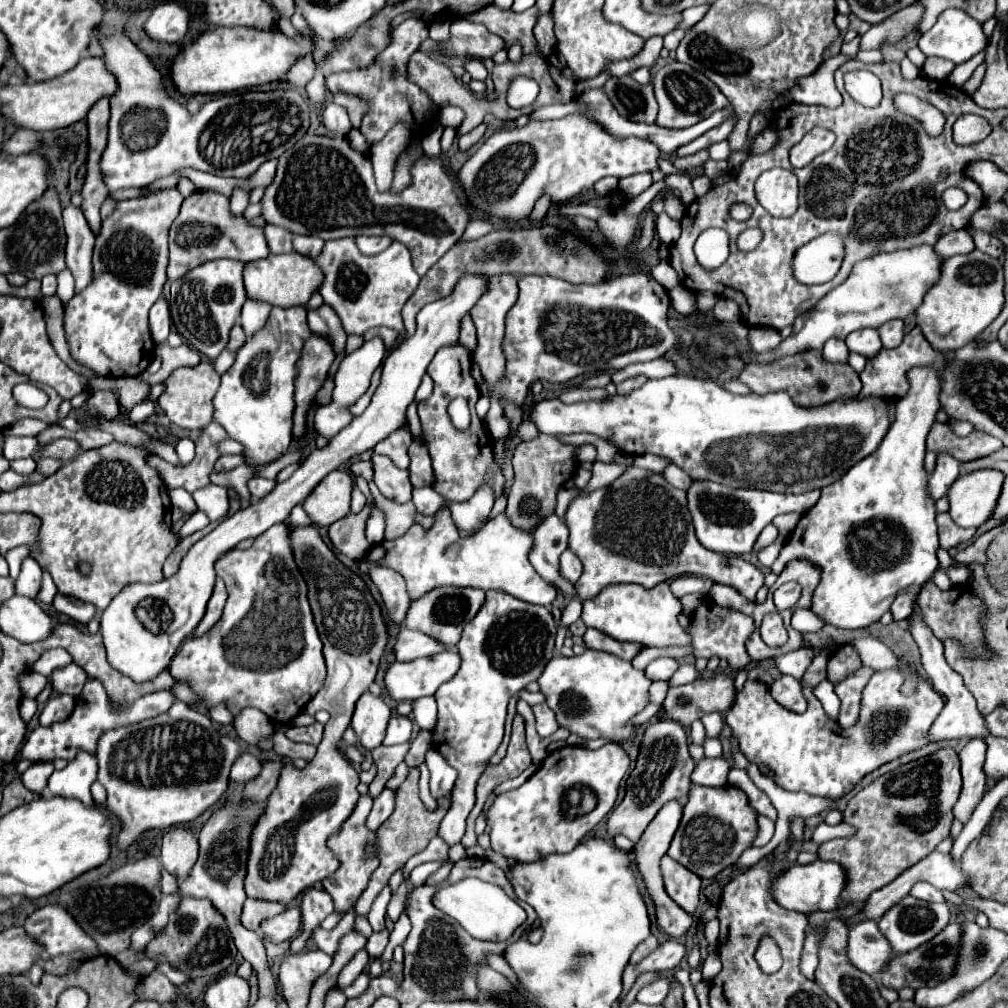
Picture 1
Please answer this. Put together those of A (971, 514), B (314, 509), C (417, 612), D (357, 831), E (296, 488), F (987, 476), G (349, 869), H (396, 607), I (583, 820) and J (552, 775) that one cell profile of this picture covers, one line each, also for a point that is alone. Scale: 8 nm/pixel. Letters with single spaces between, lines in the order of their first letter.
A F
B
C
D G
E
H
I J

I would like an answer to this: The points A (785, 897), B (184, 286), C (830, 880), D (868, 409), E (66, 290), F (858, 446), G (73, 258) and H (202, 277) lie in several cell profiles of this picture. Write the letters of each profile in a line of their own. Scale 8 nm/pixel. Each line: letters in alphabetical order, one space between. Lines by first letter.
A C
B H
D F
E
G

